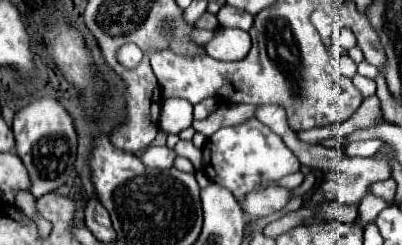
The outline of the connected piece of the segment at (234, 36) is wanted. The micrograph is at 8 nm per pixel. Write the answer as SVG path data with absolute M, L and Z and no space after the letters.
M219 29L219 35L211 39L207 45L207 55L219 61L237 61L243 59L251 49L251 37L241 29Z

